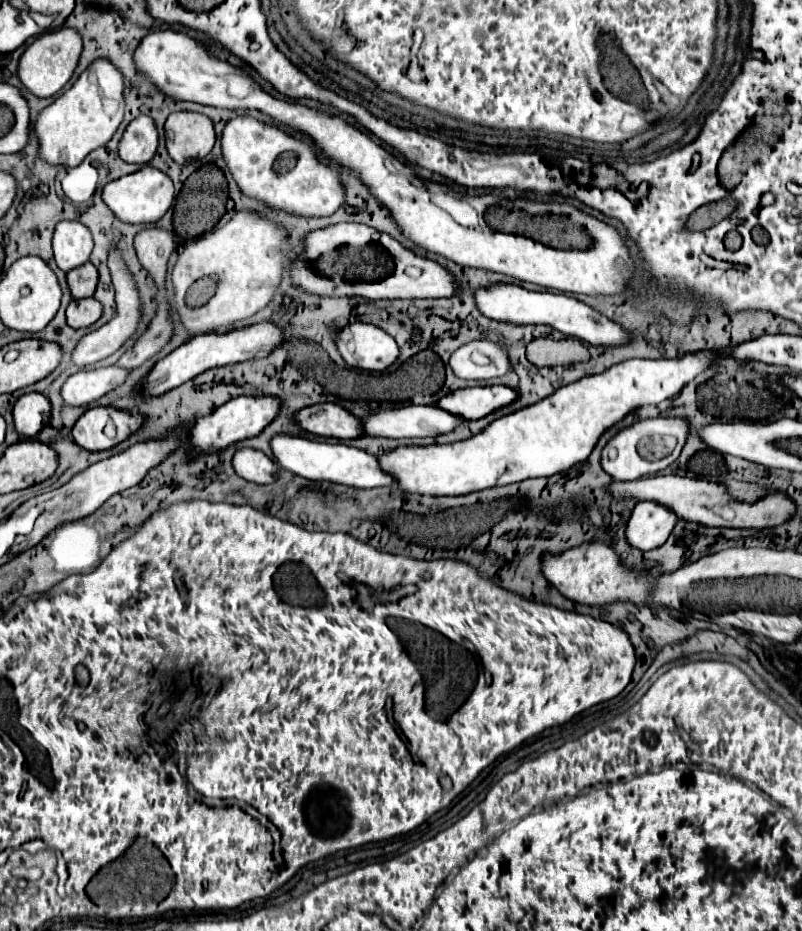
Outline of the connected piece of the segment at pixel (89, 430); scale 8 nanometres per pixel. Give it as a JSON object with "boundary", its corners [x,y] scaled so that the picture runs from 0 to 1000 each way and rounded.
{"boundary":[[[140,437],[110,439],[90,459],[90,472],[107,484],[130,484],[152,476],[177,456],[172,446],[145,441]]]}

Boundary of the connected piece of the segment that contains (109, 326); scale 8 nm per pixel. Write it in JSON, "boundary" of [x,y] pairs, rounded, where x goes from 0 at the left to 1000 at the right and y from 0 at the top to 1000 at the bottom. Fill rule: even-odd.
{"boundary":[[[145,267],[137,270],[137,278],[135,278],[135,287],[137,287],[137,293],[140,293],[140,302],[142,302],[142,310],[145,310],[145,328],[147,328],[147,334],[145,334],[145,340],[137,343],[132,349],[127,349],[125,353],[120,353],[117,358],[110,358],[105,360],[95,375],[90,377],[90,390],[97,392],[97,394],[107,394],[107,392],[117,392],[132,383],[137,383],[140,379],[145,379],[152,368],[170,356],[170,349],[172,349],[172,343],[175,343],[175,321],[172,321],[172,313],[167,308],[167,302],[165,302],[165,295],[157,291],[157,285],[152,282],[152,276]]]}

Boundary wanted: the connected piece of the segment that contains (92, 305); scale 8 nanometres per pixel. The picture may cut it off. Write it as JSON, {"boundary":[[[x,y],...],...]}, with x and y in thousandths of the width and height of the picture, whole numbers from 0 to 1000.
{"boundary":[[[102,321],[102,323],[87,323],[82,332],[85,349],[92,353],[100,351],[112,351],[117,349],[127,338],[127,328],[120,321]]]}

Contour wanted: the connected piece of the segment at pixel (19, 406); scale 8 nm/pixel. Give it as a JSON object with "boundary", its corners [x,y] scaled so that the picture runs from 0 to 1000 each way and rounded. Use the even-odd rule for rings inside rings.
{"boundary":[[[50,422],[27,424],[15,439],[20,465],[27,472],[40,472],[62,450],[62,433]]]}

